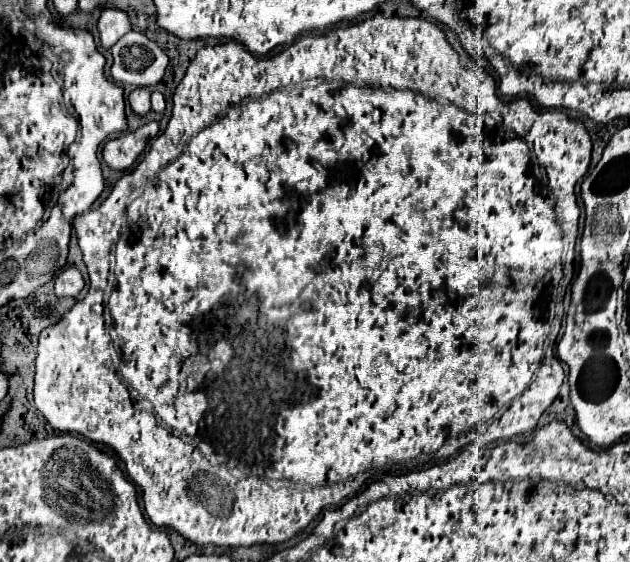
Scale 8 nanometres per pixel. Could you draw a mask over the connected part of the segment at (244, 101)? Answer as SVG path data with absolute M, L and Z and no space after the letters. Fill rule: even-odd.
M374 16L374 18L368 18L368 20L364 20L364 22L360 22L360 24L354 24L354 26L348 26L348 28L338 28L338 30L332 30L332 32L328 32L328 34L324 34L324 36L320 36L320 38L314 38L314 36L306 36L306 38L302 38L302 40L298 40L298 42L296 42L296 44L292 44L292 46L290 46L290 48L286 48L286 50L284 50L284 52L280 52L280 54L278 54L278 56L272 56L272 58L258 58L258 56L252 56L252 54L250 54L250 52L248 52L248 51L247 51L247 50L246 50L246 49L245 49L245 48L244 48L244 46L240 46L240 44L236 44L236 42L228 42L228 44L218 44L218 46L206 46L206 48L202 48L202 50L198 50L198 54L196 54L196 58L194 58L194 60L192 60L192 62L190 62L190 66L188 66L188 70L186 70L186 76L184 76L184 78L182 78L182 82L180 82L180 84L178 84L178 86L176 86L176 90L174 90L174 98L172 98L172 102L174 102L174 108L172 108L172 118L170 118L170 122L168 122L168 128L166 128L166 130L164 130L164 134L162 134L162 136L158 136L158 138L156 138L156 140L154 140L154 142L152 142L152 146L150 146L150 150L148 150L148 154L146 154L146 156L144 156L144 160L142 160L142 162L140 162L140 164L138 164L138 166L136 166L136 168L134 168L134 170L132 170L132 172L130 172L130 174L124 174L124 176L122 176L122 178L120 178L120 180L118 180L118 182L116 182L116 186L114 186L114 188L112 188L112 194L110 194L110 196L108 196L108 198L106 198L106 200L104 200L104 202L102 202L102 204L100 204L100 206L98 206L98 208L96 208L96 210L90 210L90 212L86 212L86 214L82 214L82 216L76 216L76 218L74 218L74 230L76 230L76 236L78 236L78 244L80 244L80 248L82 248L82 254L84 254L84 264L86 264L86 268L88 268L88 276L90 276L90 288L88 288L88 294L86 294L86 298L84 298L84 300L82 300L82 302L76 302L76 304L74 304L74 306L72 306L72 308L70 308L70 310L68 310L68 312L66 312L66 314L64 314L64 318L62 318L62 320L60 320L60 322L58 322L58 324L54 324L54 326L48 326L48 328L46 328L46 330L42 330L42 332L40 332L40 338L38 338L38 356L36 356L36 376L34 376L34 404L36 404L36 408L38 408L38 410L40 410L40 412L42 412L42 416L44 416L44 418L46 418L46 420L48 420L48 424L50 424L50 426L52 426L52 428L56 428L56 430L60 430L60 432L76 432L76 434L82 434L82 436L84 436L84 438L88 438L88 440L92 440L92 442L98 442L98 444L106 444L106 446L110 446L110 448L112 448L112 450L114 450L114 452L116 452L116 454L118 454L118 456L120 456L120 458L122 458L122 462L124 462L124 464L126 464L126 474L127 474L127 476L128 476L128 479L129 479L129 480L130 480L130 481L131 481L131 482L132 482L132 483L134 483L134 484L135 484L135 485L136 485L136 486L138 486L138 488L140 488L140 490L141 490L141 491L142 491L142 499L143 499L143 502L144 502L144 508L146 508L146 514L148 514L148 518L150 518L150 520L152 520L152 524L156 524L156 526L160 526L160 528L174 528L174 530L176 530L176 532L178 532L178 534L182 534L182 536L184 536L184 538L188 538L188 540L192 540L192 542L196 542L196 544L200 544L200 546L204 546L204 544L214 544L214 546L254 546L254 544L266 544L266 542L268 542L268 544L276 544L276 542L284 542L284 540L288 540L288 538L292 538L292 536L296 536L296 534L298 534L298 532L300 532L300 530L302 530L302 528L306 528L306 526L308 526L308 524L310 524L310 522L312 522L312 520L314 520L314 518L316 518L316 516L318 516L318 514L320 514L320 512L322 512L322 510L324 510L324 506L328 506L328 504L338 504L338 502L342 502L342 500L344 500L344 498L348 498L348 496L354 496L354 494L356 494L356 492L359 492L359 490L360 490L360 489L361 489L361 488L362 488L362 487L363 487L363 484L364 484L364 483L365 483L365 482L366 482L366 481L367 481L367 479L369 479L369 477L370 477L370 475L371 475L371 468L372 468L372 466L388 466L388 464L392 464L392 462L404 462L404 460L410 460L410 458L416 458L416 456L420 456L420 454L432 454L432 452L436 452L436 450L439 450L439 449L440 449L440 448L441 448L441 447L442 447L442 446L443 446L443 451L444 451L444 456L448 456L448 458L450 458L450 457L451 457L451 455L454 455L454 454L455 454L455 453L457 453L457 452L458 452L458 450L460 450L460 449L461 449L461 448L463 448L463 447L464 447L464 446L466 446L466 445L468 445L468 444L469 444L469 443L470 443L470 442L469 442L469 439L468 439L468 437L467 437L467 434L468 434L468 432L470 432L470 430L473 430L473 428L474 428L474 430L476 430L476 428L478 428L478 426L482 426L482 424L486 424L486 422L490 422L490 420L495 420L495 419L499 419L499 418L500 418L500 420L502 420L502 436L500 436L500 438L502 438L502 440L506 440L506 436L508 436L508 438L510 438L510 430L512 430L512 438L514 438L514 436L530 436L530 434L532 434L532 430L534 430L534 428L536 428L536 422L538 422L538 418L540 418L540 416L542 416L542 412L544 412L544 410L546 410L546 408L548 408L548 406L550 406L550 404L552 404L552 400L554 400L554 398L556 398L556 396L558 396L558 390L556 390L556 386L562 386L562 380L564 380L564 370L562 370L562 364L560 364L560 360L558 360L558 358L557 358L557 357L556 357L556 356L555 356L555 353L554 353L554 347L555 347L555 344L556 344L556 340L557 340L557 336L558 336L558 335L557 335L557 333L558 333L558 332L557 332L557 330L556 330L556 328L554 328L554 327L552 327L552 322L554 322L554 318L556 318L556 312L554 312L554 310L556 310L556 298L558 298L558 284L560 284L560 280L562 280L562 278L564 278L564 266L565 266L565 268L567 268L567 270L566 270L566 272L574 272L574 259L575 259L575 251L574 251L574 250L575 250L575 242L576 242L576 237L577 237L577 234L578 234L578 216L580 216L580 208L578 208L578 204L576 204L576 196L574 196L574 186L576 186L576 182L578 182L578 180L580 180L580 178L582 178L582 176L584 176L584 174L586 174L586 170L588 170L588 164L590 164L590 152L592 152L592 140L590 140L590 134L588 134L588 132L586 132L586 128L584 128L584 124L582 124L582 122L578 122L578 120L572 120L572 118L570 118L570 116L568 116L568 114L564 114L564 112L536 112L536 110L534 110L534 106L532 106L532 102L530 102L530 100L528 100L528 98L516 98L516 100L512 100L512 102L504 102L504 100L500 100L500 98L498 98L498 94L496 94L496 82L494 82L494 78L492 78L492 76L490 76L490 74L488 74L488 72L476 72L476 70L468 70L468 68L462 68L462 66L460 66L460 58L458 58L458 54L456 54L456 50L454 50L454 48L452 48L452 46L450 46L450 44L448 44L448 40L446 40L446 36L444 36L444 32L442 32L442 30L440 30L440 28L438 28L438 26L436 26L436 24L434 24L434 22L428 22L428 20L424 20L424 18L396 18L396 16L392 16L392 18L384 18L384 16ZM108 310L110 310L110 316L112 316L112 330L110 330L110 335L109 335L109 333L108 333L108 331L106 331L106 328L105 328L105 322L104 322L104 320L102 320L102 312L104 312L104 313L103 313L103 318L104 318L104 315L107 315L107 314L109 314L109 313L107 313L107 312L106 312L106 311L108 311ZM112 342L116 342L116 346L118 346L118 348L120 348L120 352L122 352L122 354L121 354L121 362L120 362L120 364L114 364L114 362L112 362L112 356L114 356L114 344L112 344ZM209 400L220 400L220 408L222 408L222 410L220 410L220 408L218 408L218 406L212 406L212 404L209 404ZM154 412L156 412L156 414L158 414L158 418L160 418L160 420L170 420L170 424L174 424L174 426L176 426L176 422L174 422L174 418L177 418L177 432L178 432L178 434L179 434L179 436L183 436L183 437L187 437L187 438L188 438L188 440L190 440L190 442L192 442L192 444L190 444L190 442L186 442L186 441L184 441L184 440L182 440L182 438L176 438L176 434L172 434L172 426L170 426L170 428L162 428L162 426L164 426L164 422L160 422L160 420L158 420L158 418L156 418L156 416L155 416L155 414L154 414ZM210 414L220 414L220 428L210 428L210 420L212 420L212 416L210 416ZM212 456L213 456L213 457L217 457L217 462L212 462L212 460L210 460L210 458L212 458ZM362 473L364 473L364 479L365 479L365 482L362 482L362 484L361 484L361 486L360 486L360 487L358 487L358 488L357 488L357 489L356 489L356 490L344 490L344 488L343 488L343 486L344 486L344 484L343 484L343 483L345 483L345 482L346 482L346 483L347 483L347 482L348 482L348 478L356 478L356 476L358 476L358 474L362 474Z

